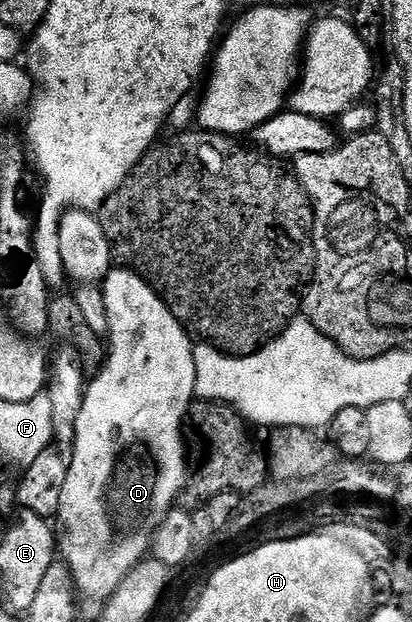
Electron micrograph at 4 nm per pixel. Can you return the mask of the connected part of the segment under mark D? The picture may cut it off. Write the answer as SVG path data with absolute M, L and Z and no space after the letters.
M121 266L115 267L106 273L104 283L101 285L104 296L104 304L107 306L108 318L108 355L105 357L104 366L97 369L98 376L92 379L86 386L86 397L82 399L80 406L80 418L76 418L76 426L74 427L74 438L71 451L68 456L70 469L66 475L64 482L64 494L60 498L60 506L56 513L56 544L60 549L60 556L71 572L71 578L74 580L74 586L77 595L86 604L95 604L101 606L110 599L111 594L117 590L123 578L134 569L135 566L141 564L148 552L148 536L142 531L146 528L146 523L159 514L165 514L175 507L176 501L181 497L188 479L188 471L186 472L186 444L182 441L182 420L187 419L191 401L195 399L196 393L196 372L194 362L194 348L192 347L191 337L178 319L170 313L170 307L166 305L158 293L141 280L135 272L131 272Z

